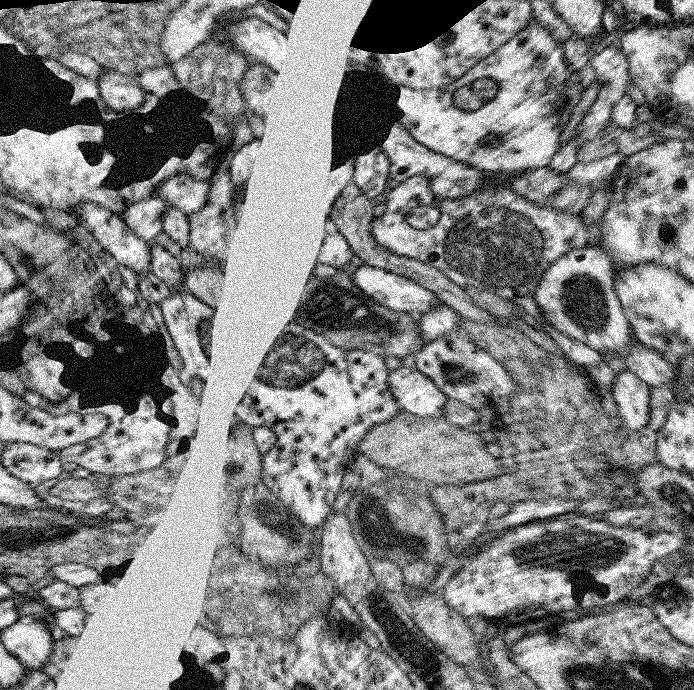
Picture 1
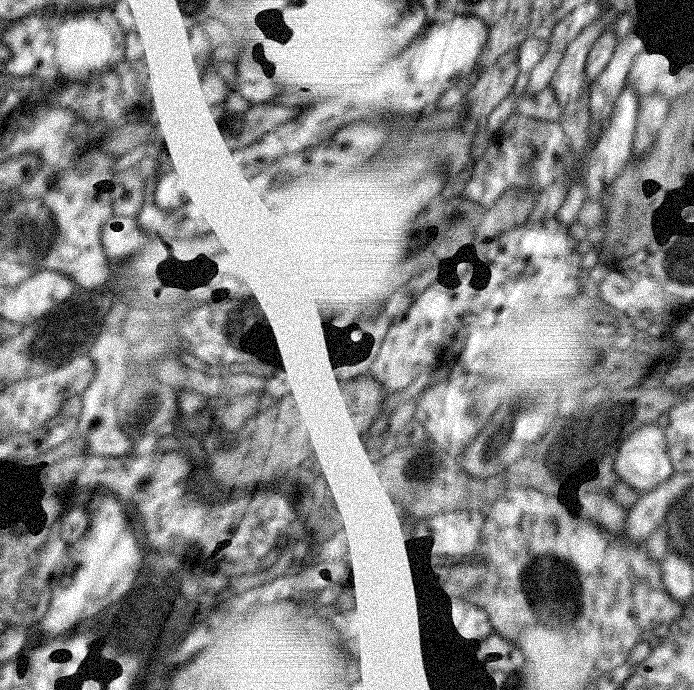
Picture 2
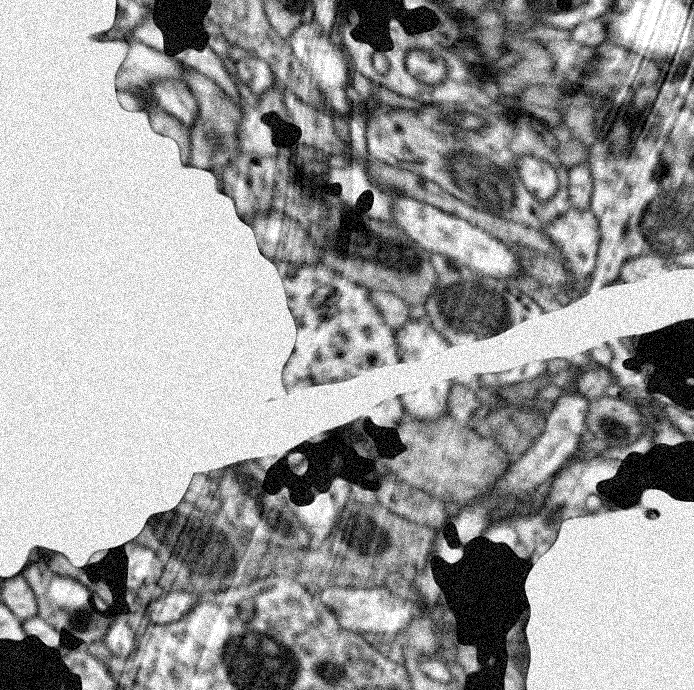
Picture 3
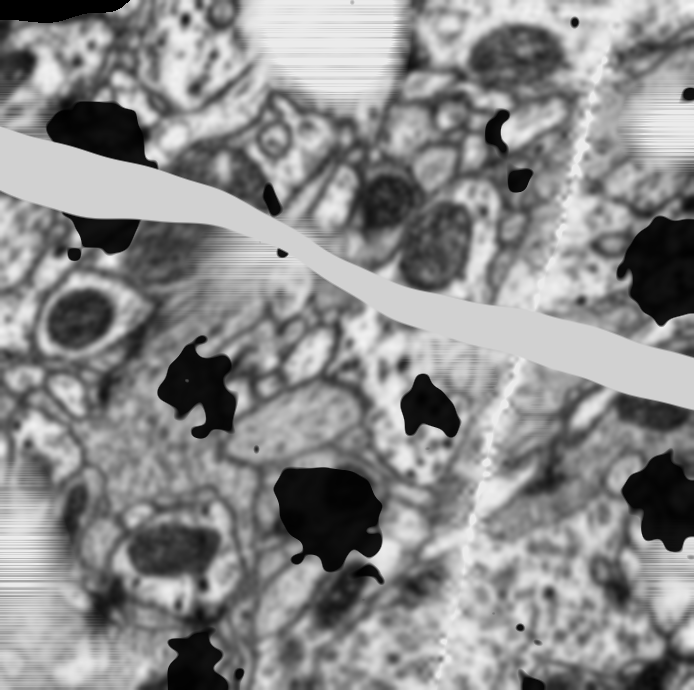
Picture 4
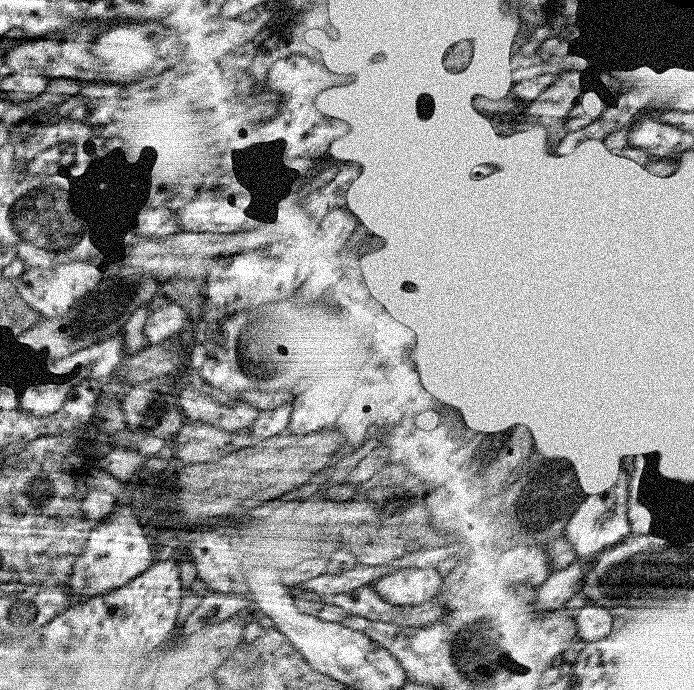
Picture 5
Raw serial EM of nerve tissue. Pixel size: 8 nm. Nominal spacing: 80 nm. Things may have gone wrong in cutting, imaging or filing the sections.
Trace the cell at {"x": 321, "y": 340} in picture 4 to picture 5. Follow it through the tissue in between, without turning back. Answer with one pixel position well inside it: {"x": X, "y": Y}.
{"x": 321, "y": 407}

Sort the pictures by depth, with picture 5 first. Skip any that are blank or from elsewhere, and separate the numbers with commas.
5, 2, 3, 1, 4

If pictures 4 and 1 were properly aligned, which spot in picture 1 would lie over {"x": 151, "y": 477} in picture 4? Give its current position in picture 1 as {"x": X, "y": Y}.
{"x": 580, "y": 489}

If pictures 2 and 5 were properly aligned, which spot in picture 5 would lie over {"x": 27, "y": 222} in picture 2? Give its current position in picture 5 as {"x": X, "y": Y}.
{"x": 56, "y": 212}

